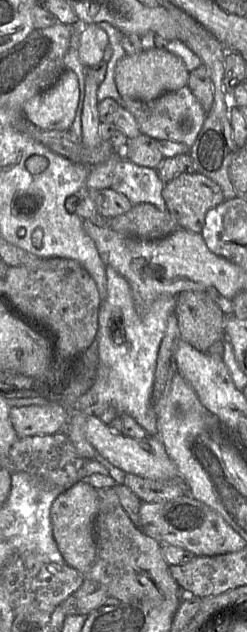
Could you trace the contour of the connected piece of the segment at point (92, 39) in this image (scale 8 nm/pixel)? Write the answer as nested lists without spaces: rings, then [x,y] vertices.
[[[82,22],[82,32],[80,36],[78,54],[79,60],[85,67],[91,68],[98,65],[103,60],[104,51],[108,45],[109,38],[105,30],[100,28],[97,23],[88,23],[87,25],[84,25],[84,22]]]

